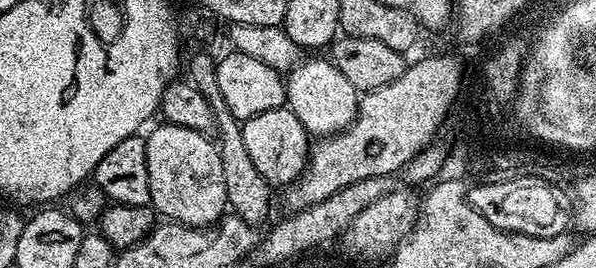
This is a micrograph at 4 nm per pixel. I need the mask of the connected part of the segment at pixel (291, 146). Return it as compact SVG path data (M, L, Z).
M289 106L268 109L268 113L260 113L245 120L241 126L244 145L248 148L248 154L252 156L260 177L264 177L275 188L282 187L281 189L289 188L302 178L310 157L312 136Z

